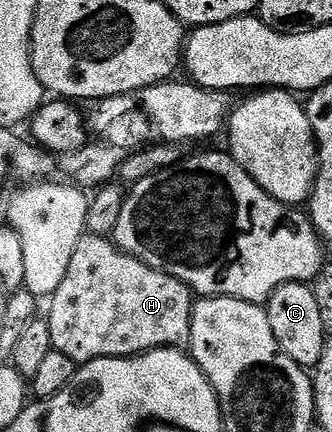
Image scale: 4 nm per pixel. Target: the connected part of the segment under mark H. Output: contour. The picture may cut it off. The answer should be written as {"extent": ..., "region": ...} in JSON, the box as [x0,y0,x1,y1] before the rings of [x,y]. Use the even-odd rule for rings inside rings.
{"extent":[46,235,194,366],"region":[[[85,235],[70,258],[66,278],[62,286],[50,298],[52,304],[46,313],[50,326],[50,338],[55,351],[66,354],[78,366],[89,364],[98,358],[124,358],[141,356],[156,348],[180,348],[190,341],[190,322],[194,293],[191,288],[161,272],[140,264],[132,256],[125,255],[111,239]]]}

